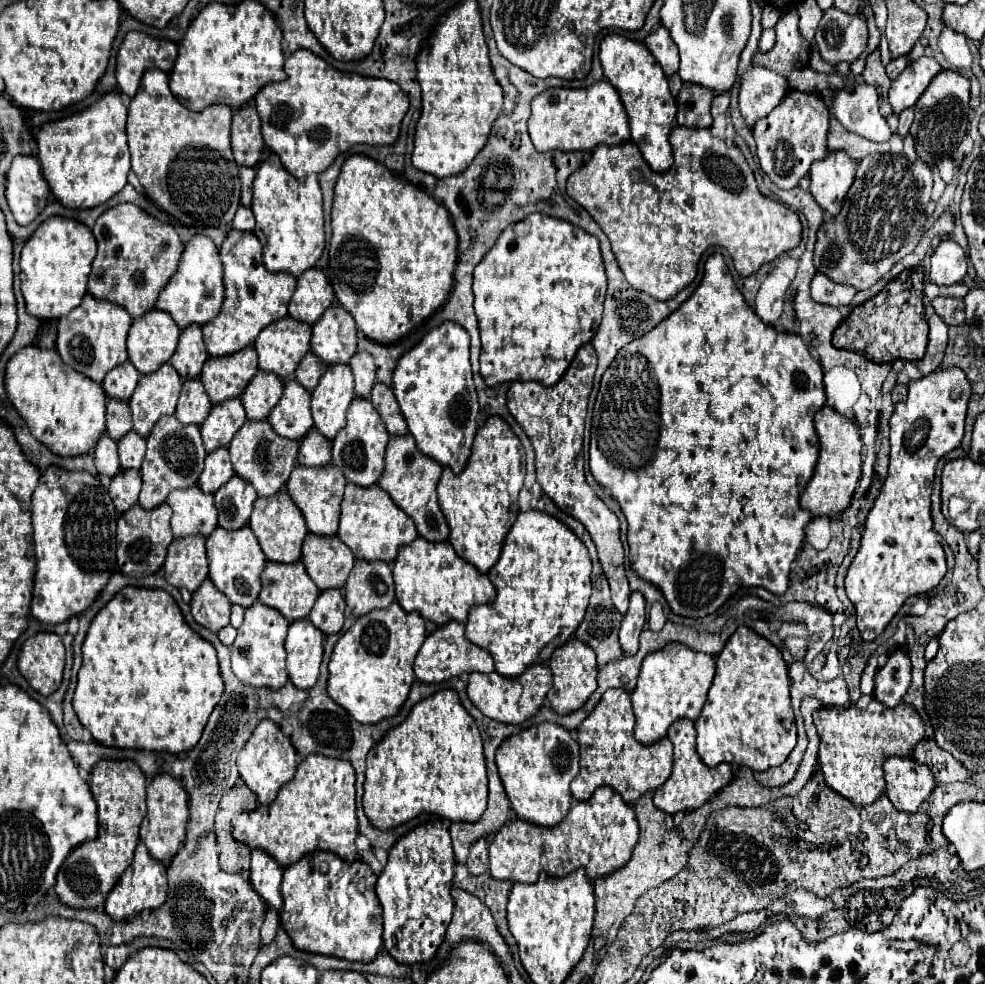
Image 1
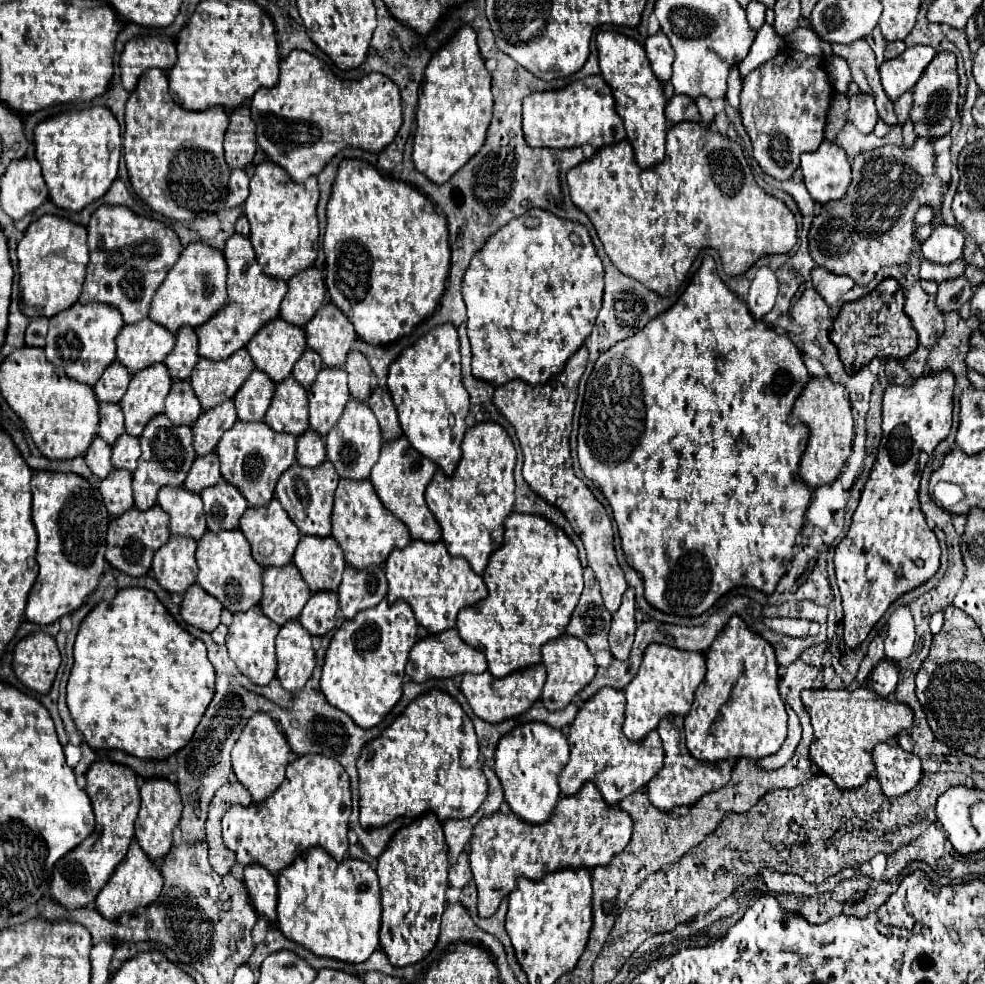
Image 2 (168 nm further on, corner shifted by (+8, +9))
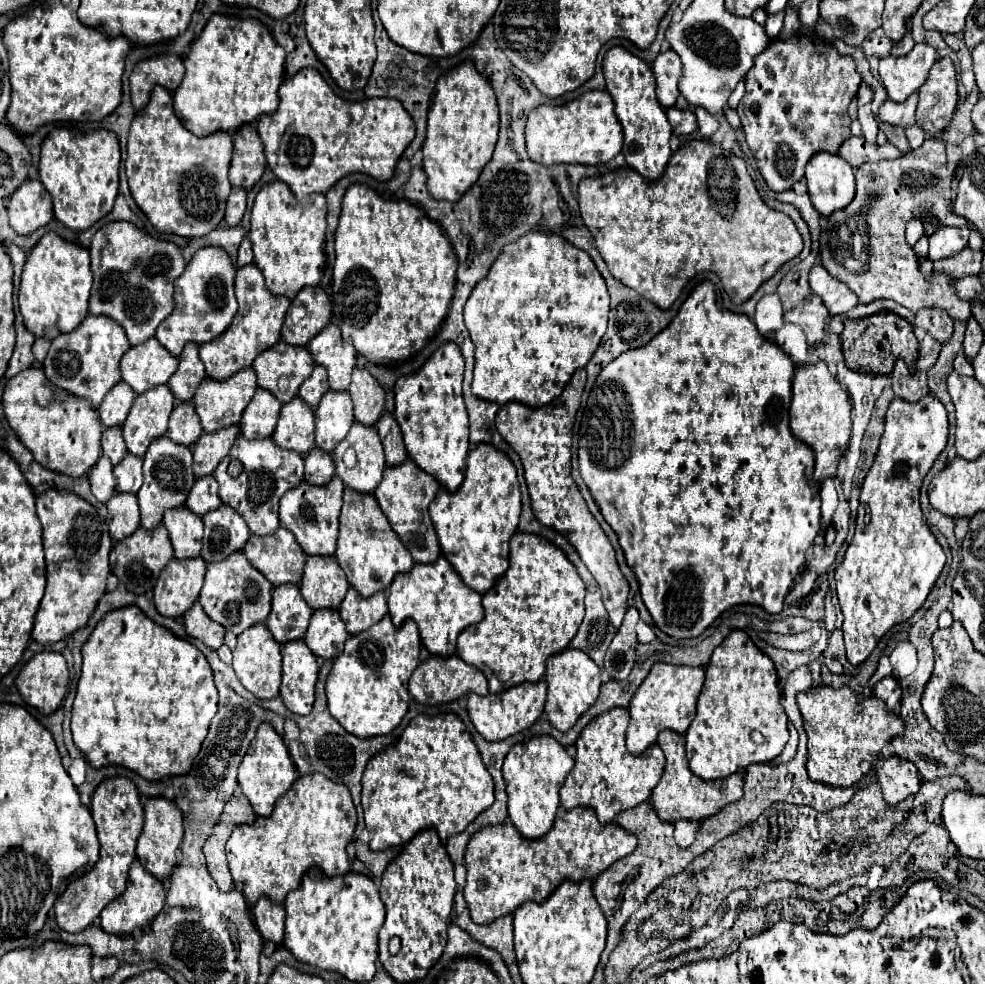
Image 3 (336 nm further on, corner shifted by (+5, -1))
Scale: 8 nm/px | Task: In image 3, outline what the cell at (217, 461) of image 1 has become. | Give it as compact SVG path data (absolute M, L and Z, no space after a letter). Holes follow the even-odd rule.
M212 475L208 477L198 477L192 491L188 493L186 507L196 513L196 515L206 515L208 511L214 511L222 505L220 495L218 495L218 483Z

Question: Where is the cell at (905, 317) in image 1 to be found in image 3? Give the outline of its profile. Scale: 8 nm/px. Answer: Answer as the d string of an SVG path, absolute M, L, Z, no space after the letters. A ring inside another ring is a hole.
M876 313L864 319L844 319L844 331L842 331L842 353L846 359L846 365L852 371L868 373L868 375L886 375L892 371L894 363L902 359L912 371L916 369L918 359L918 339L914 335L912 325L908 325L902 317L894 313Z

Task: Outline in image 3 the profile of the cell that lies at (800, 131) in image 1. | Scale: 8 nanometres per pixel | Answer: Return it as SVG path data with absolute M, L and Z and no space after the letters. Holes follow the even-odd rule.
M792 35L788 39L770 39L770 45L756 55L754 67L748 71L746 93L738 105L738 115L742 129L746 133L746 143L756 157L758 169L772 191L792 189L796 181L804 177L804 167L816 153L838 153L842 143L850 139L848 105L856 97L856 91L862 83L856 63L850 55L840 55L834 43L824 41L816 35Z

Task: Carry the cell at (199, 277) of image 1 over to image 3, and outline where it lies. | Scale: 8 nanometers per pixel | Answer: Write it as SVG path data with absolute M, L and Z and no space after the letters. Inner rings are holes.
M204 247L194 253L184 273L176 279L176 291L174 291L176 309L170 317L166 317L160 323L156 331L156 339L174 357L180 357L186 343L192 341L200 345L204 341L216 339L230 327L238 311L238 303L234 297L234 277L236 277L236 267L222 247Z

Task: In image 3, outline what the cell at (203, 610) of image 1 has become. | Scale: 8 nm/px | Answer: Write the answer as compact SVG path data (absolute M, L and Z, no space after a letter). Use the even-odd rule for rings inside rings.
M194 603L186 613L184 613L184 627L186 633L198 641L202 641L206 647L210 649L218 649L224 643L224 633L226 629L212 621L204 609L200 607L200 603Z

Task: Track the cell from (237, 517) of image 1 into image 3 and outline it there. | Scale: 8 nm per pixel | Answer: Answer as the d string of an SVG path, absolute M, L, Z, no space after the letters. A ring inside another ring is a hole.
M222 505L216 511L204 515L202 521L204 521L204 539L200 557L206 563L216 563L236 551L242 551L244 543L250 537L244 519L228 505Z

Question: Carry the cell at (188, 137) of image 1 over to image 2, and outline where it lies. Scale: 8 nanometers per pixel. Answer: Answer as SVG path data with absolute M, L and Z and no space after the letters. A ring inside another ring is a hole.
M147 69L125 103L123 153L135 193L153 211L175 221L191 221L223 209L231 173L223 157L227 125L229 117L223 107L185 111L173 103L167 91L167 73Z

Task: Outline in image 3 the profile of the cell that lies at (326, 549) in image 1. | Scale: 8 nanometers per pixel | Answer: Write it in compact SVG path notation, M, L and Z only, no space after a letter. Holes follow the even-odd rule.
M306 557L300 593L312 609L338 609L350 583L334 557Z

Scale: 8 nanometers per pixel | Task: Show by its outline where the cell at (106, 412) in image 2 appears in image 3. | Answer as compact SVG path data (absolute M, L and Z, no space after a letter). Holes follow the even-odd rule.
M106 427L102 433L102 453L110 459L112 465L118 465L126 455L126 443L120 427Z

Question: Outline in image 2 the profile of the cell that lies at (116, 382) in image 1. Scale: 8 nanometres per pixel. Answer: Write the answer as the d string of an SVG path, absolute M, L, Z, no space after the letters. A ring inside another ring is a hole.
M113 361L99 377L99 381L95 383L95 395L97 399L103 401L111 401L111 403L119 403L121 397L127 391L127 385L131 381L131 373L125 369L125 365L121 365L119 361Z

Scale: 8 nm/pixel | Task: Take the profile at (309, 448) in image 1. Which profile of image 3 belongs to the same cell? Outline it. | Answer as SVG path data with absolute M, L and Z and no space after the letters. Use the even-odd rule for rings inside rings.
M314 447L306 459L306 483L312 483L312 485L324 485L328 483L328 479L334 477L334 457L332 453L328 451L322 451L318 447Z

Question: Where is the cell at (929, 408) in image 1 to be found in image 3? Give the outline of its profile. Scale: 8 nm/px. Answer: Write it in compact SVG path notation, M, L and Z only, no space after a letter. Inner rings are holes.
M924 395L916 403L908 403L904 399L892 399L886 413L886 429L880 439L874 465L868 471L860 489L862 493L856 517L856 533L844 555L844 561L836 567L836 593L840 609L844 613L842 631L844 631L846 655L852 665L860 665L862 661L866 661L866 657L872 653L876 643L884 637L884 633L890 627L910 619L922 607L940 571L944 569L946 555L936 537L932 535L932 531L928 529L928 525L924 523L918 491L932 463L946 447L946 439L948 439L946 409L942 407L940 401L934 399L934 395Z

